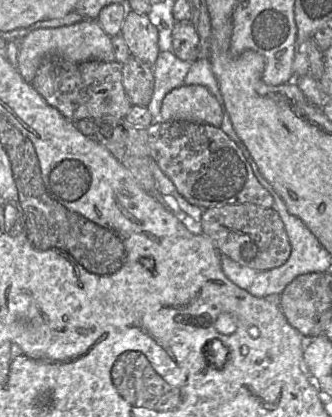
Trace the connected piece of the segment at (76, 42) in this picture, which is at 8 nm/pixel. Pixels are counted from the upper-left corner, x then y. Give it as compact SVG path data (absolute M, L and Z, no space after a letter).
M84 19L72 25L57 28L37 29L23 37L19 43L16 68L24 81L31 84L41 61L47 56L55 56L73 63L87 60L115 61L111 37L95 19Z

